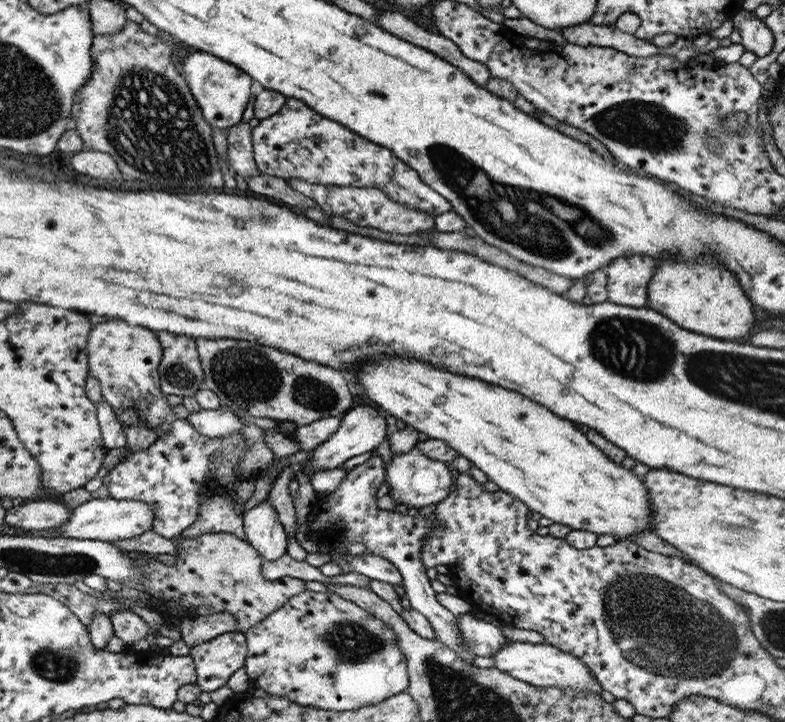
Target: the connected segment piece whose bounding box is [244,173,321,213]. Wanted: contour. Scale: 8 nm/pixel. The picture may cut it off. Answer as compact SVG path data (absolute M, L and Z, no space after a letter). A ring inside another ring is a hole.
M259 173L259 175L245 177L244 180L247 183L249 190L253 193L271 196L271 198L275 198L275 200L279 203L285 204L298 212L303 213L308 207L317 207L321 210L321 206L317 206L313 200L307 198L307 196L303 196L300 192L297 192L296 190L293 190L293 188L289 187L282 177Z

